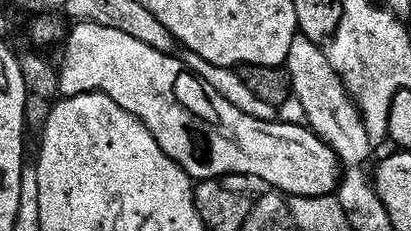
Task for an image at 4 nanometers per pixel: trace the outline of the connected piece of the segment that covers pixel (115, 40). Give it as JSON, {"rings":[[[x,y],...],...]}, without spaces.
{"rings":[[[78,21],[77,26],[68,31],[67,37],[64,39],[63,47],[65,46],[65,55],[62,56],[61,62],[59,61],[59,69],[57,72],[57,88],[62,95],[72,96],[74,94],[91,94],[100,92],[106,94],[111,100],[115,100],[115,104],[119,104],[119,108],[123,108],[131,116],[135,116],[141,121],[145,127],[151,132],[151,136],[155,136],[155,140],[159,144],[159,148],[163,148],[163,152],[168,158],[173,159],[190,179],[193,180],[217,180],[222,176],[221,174],[309,174],[310,191],[325,192],[330,188],[329,182],[325,178],[329,178],[333,174],[333,169],[338,169],[339,163],[336,154],[326,144],[325,141],[319,137],[314,130],[310,130],[308,125],[300,124],[296,126],[293,122],[281,122],[282,120],[265,121],[257,119],[255,116],[249,115],[247,112],[240,111],[239,108],[231,104],[230,101],[225,100],[214,88],[208,86],[207,83],[202,82],[192,70],[188,70],[180,57],[173,54],[165,54],[163,51],[148,46],[148,44],[141,42],[136,38],[133,32],[128,29],[117,30],[116,25],[103,26],[99,22],[83,22]]]}

